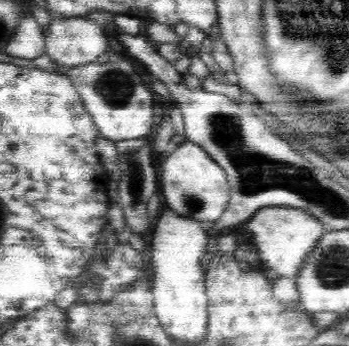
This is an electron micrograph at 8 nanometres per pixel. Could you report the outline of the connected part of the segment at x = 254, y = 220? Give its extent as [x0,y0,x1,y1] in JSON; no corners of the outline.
[249,206,326,279]

